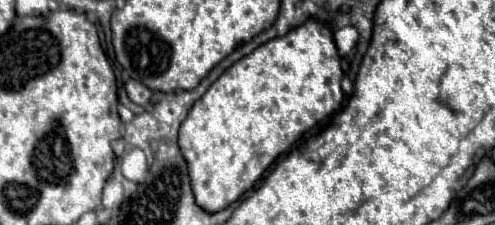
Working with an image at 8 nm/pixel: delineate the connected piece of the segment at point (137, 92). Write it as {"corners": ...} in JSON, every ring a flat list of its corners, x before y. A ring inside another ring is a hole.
{"corners":[[128,80,126,82,126,92,128,92,128,98,134,102,134,104,148,104,150,98,152,98,152,90,146,88,144,84,136,82,136,80]]}

